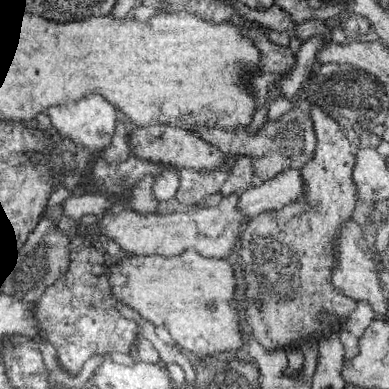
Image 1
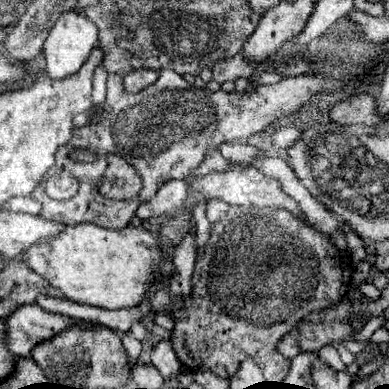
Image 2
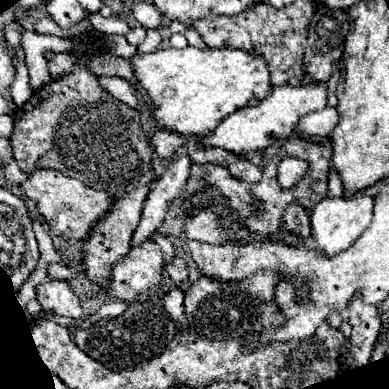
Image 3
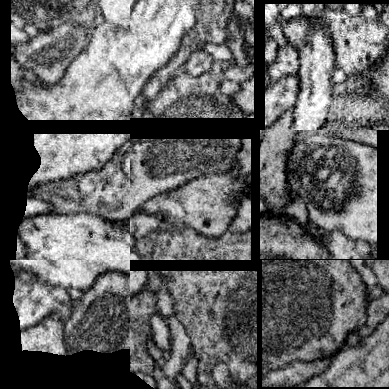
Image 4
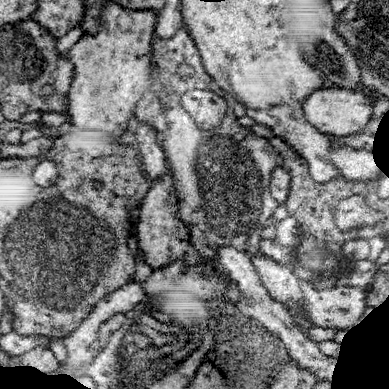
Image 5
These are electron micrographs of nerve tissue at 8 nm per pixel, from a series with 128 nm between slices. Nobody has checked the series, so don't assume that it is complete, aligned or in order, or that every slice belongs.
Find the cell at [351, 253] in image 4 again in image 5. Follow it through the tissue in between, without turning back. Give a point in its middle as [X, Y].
[104, 331]

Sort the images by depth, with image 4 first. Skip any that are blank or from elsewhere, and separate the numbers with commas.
4, 5, 2, 3, 1

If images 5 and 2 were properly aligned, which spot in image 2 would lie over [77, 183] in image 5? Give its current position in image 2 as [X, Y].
[187, 272]

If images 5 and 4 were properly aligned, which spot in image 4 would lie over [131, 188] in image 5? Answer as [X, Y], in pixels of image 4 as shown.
[203, 237]

